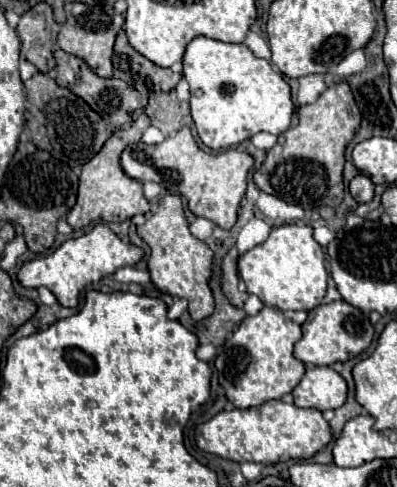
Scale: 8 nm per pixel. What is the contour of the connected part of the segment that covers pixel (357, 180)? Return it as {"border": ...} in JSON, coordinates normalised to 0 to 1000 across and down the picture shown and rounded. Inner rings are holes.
{"border":[[[899,357],[884,374],[879,374],[879,394],[884,402],[904,415],[919,419],[940,407],[940,374],[919,361],[919,357]]]}

